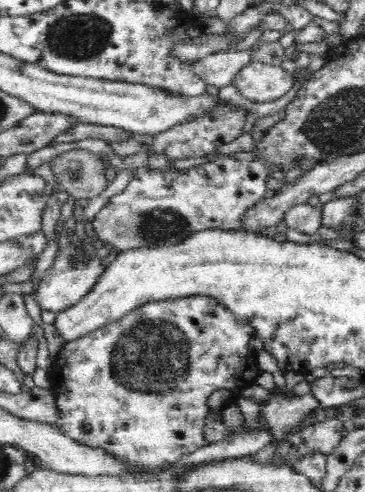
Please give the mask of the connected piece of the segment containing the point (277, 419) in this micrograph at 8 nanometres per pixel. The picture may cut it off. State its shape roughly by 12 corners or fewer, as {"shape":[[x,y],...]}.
{"shape":[[311,390],[277,391],[260,406],[258,425],[284,431],[324,406]]}

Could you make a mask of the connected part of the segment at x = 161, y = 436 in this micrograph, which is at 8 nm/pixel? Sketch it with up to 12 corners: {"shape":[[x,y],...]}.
{"shape":[[210,295],[63,344],[62,435],[128,475],[205,445],[256,383],[256,327]]}

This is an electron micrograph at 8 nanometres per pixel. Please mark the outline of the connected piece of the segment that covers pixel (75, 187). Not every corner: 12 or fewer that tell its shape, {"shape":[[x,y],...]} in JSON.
{"shape":[[65,151],[49,166],[76,199],[98,196],[109,182],[103,159]]}

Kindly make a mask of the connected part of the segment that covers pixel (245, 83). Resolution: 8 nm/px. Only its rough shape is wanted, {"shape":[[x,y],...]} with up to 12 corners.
{"shape":[[250,62],[232,82],[254,103],[296,86],[294,73]]}

